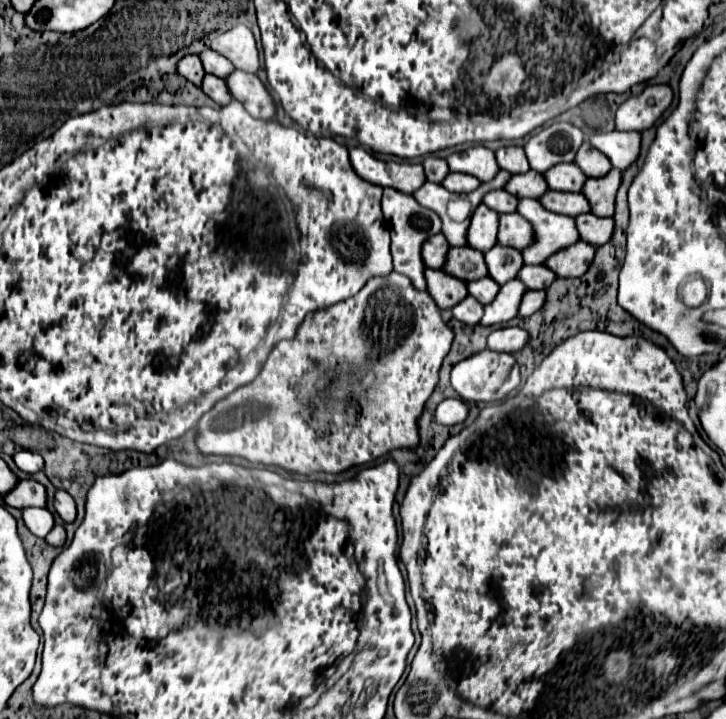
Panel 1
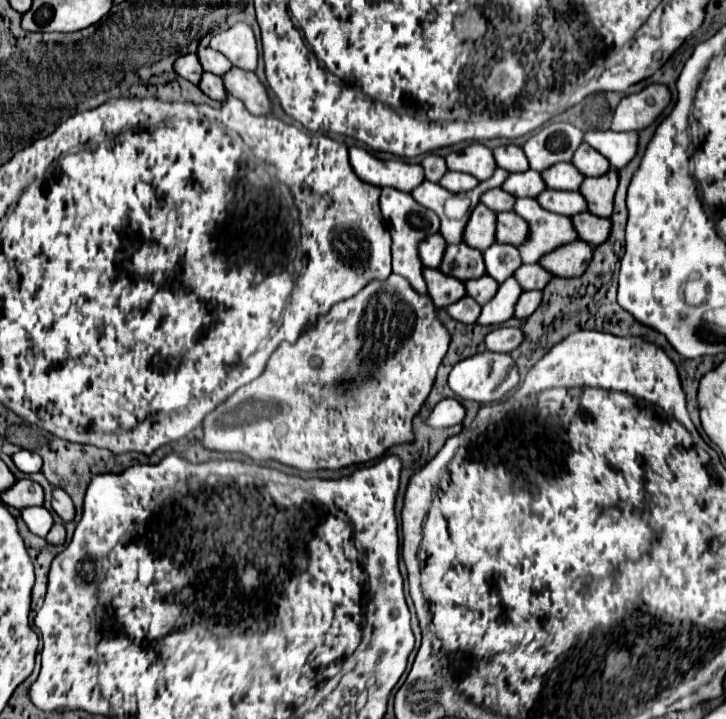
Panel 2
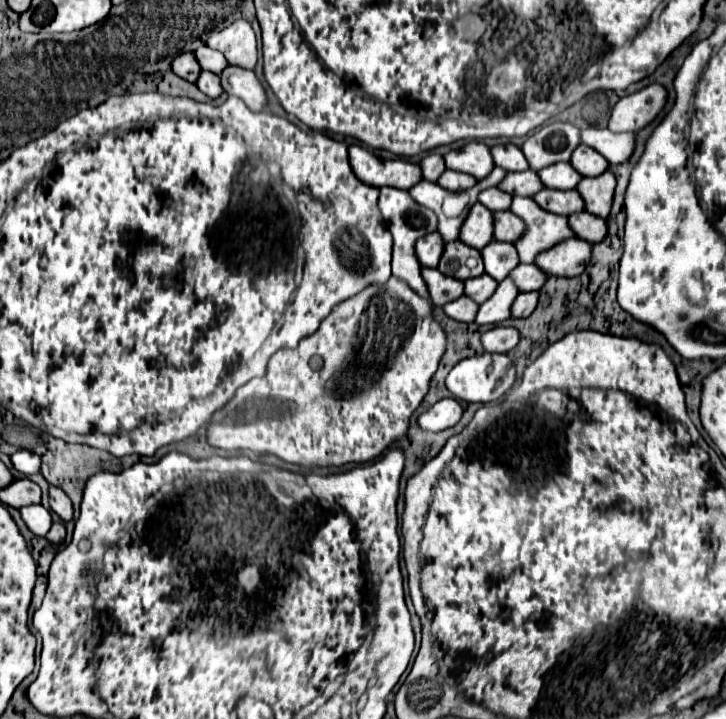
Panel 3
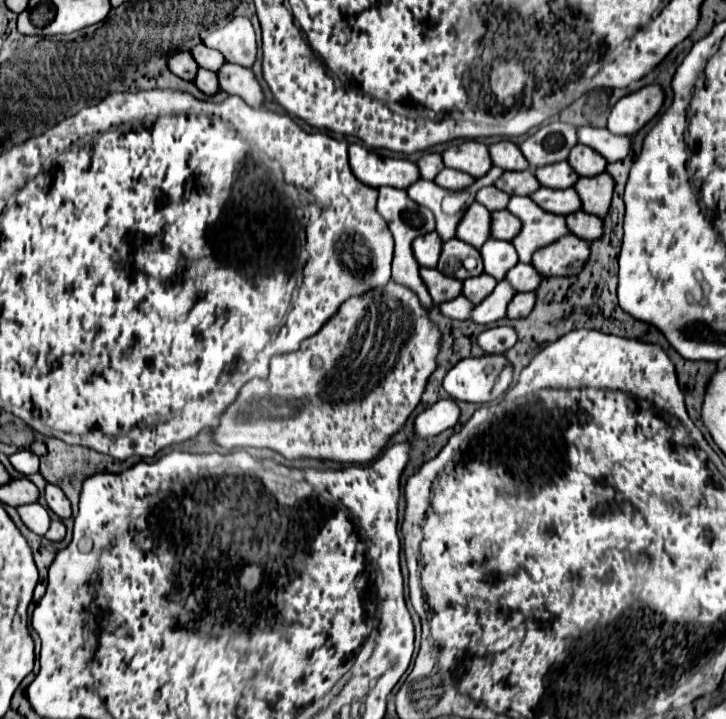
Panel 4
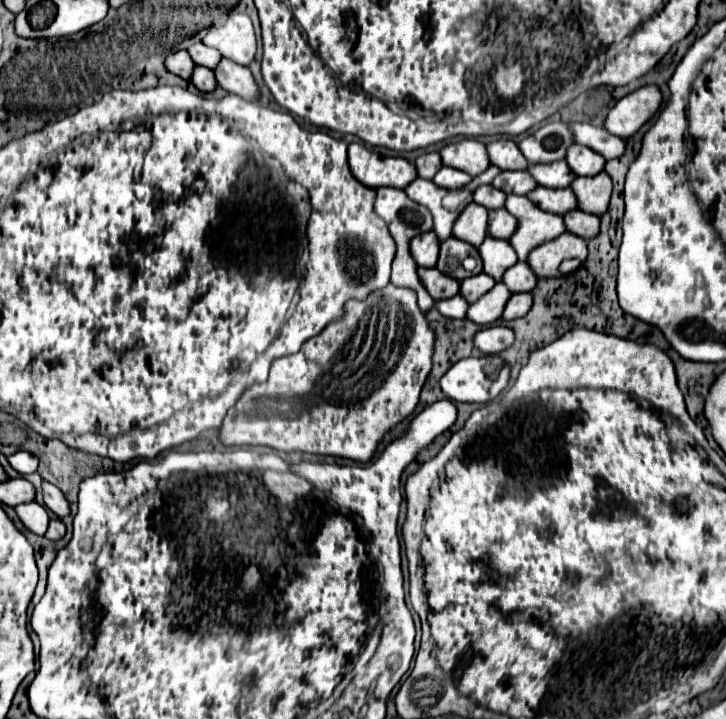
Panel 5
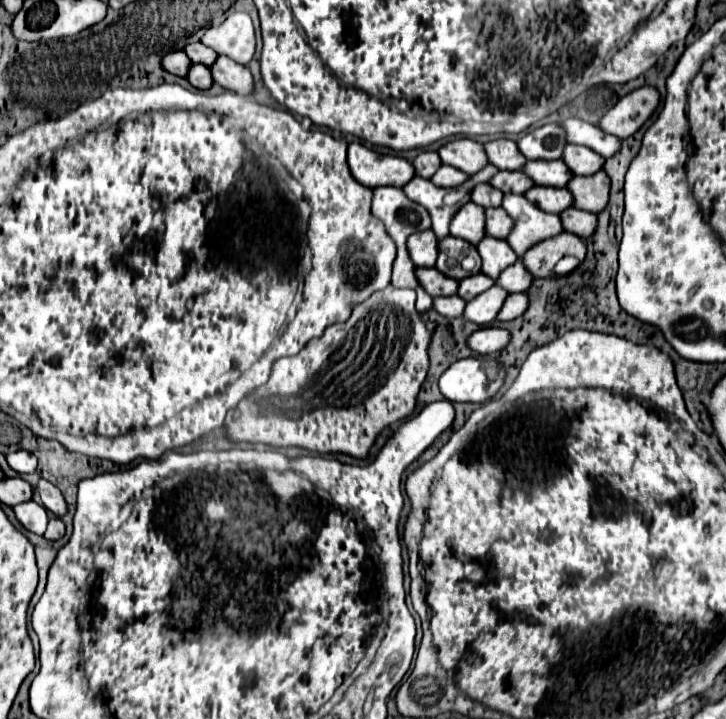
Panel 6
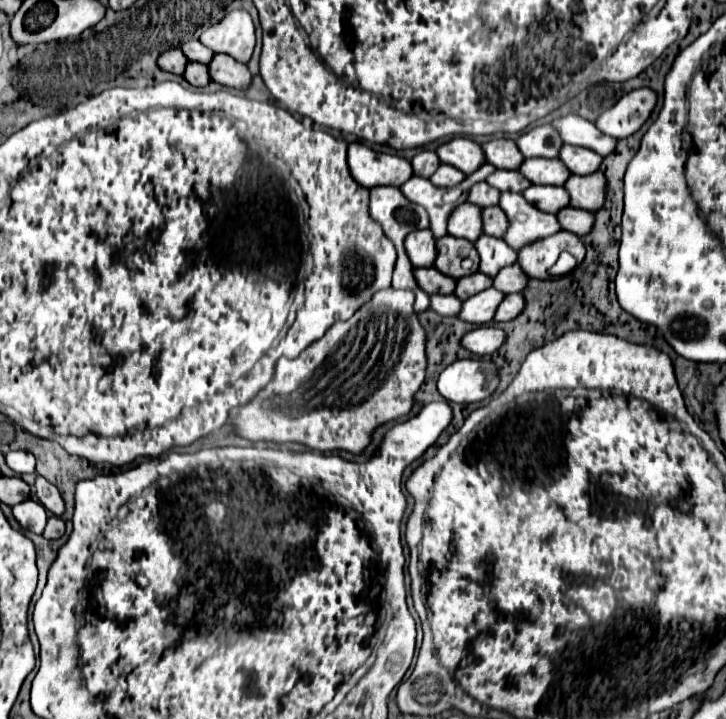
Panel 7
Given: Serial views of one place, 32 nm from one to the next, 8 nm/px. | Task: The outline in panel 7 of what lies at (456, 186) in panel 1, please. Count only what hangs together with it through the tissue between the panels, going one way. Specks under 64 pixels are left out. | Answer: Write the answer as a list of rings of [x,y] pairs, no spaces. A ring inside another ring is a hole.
[[[440,164],[440,168],[432,174],[430,182],[434,186],[442,186],[442,188],[452,188],[452,186],[458,186],[460,180],[464,180],[464,172],[460,172],[458,168],[454,166],[446,166],[446,164]]]

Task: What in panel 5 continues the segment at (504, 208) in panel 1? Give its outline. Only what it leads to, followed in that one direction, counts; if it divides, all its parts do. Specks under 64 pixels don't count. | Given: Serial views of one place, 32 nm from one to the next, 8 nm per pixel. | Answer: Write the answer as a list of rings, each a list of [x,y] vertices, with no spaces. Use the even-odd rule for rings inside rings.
[[[480,186],[480,188],[474,192],[474,202],[486,206],[488,210],[504,208],[504,200],[506,200],[506,194],[504,194],[502,190],[494,188],[494,186]]]

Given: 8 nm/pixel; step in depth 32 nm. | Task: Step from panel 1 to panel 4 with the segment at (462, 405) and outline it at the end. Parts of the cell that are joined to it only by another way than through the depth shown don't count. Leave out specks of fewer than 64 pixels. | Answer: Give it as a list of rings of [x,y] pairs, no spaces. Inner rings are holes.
[[[446,398],[446,400],[438,400],[434,406],[424,410],[416,418],[414,426],[420,438],[428,438],[444,432],[446,428],[452,428],[458,422],[458,418],[460,418],[458,404],[452,398]]]

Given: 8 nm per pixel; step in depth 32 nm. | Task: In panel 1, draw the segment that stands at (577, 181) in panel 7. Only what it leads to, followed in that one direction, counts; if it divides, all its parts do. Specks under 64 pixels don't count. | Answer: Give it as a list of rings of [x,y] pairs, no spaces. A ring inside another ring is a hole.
[[[616,168],[602,178],[588,178],[582,194],[588,198],[592,214],[596,216],[614,214],[614,202],[616,202],[616,192],[620,188],[620,180],[622,180],[622,170]]]

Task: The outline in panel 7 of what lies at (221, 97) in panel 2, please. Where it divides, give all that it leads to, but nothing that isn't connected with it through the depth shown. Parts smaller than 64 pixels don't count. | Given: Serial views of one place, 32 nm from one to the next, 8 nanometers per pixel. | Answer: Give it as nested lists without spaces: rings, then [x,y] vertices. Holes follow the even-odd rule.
[[[190,62],[186,66],[186,72],[184,72],[184,78],[192,84],[192,86],[206,86],[210,82],[210,76],[208,76],[208,66],[200,64],[200,62]]]

